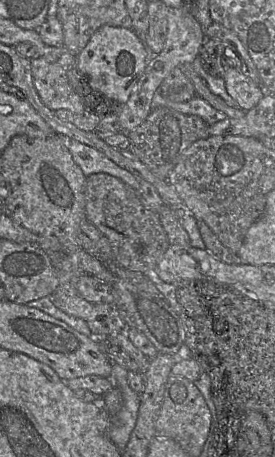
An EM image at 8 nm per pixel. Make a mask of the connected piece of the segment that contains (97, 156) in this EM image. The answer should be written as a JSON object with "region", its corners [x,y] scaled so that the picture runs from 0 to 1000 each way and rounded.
{"region":[[[229,302],[229,309],[255,330],[269,354],[291,365],[313,387],[342,379],[389,379],[440,392],[487,416],[509,418],[509,398],[498,387],[422,359],[367,330],[269,304]]]}

